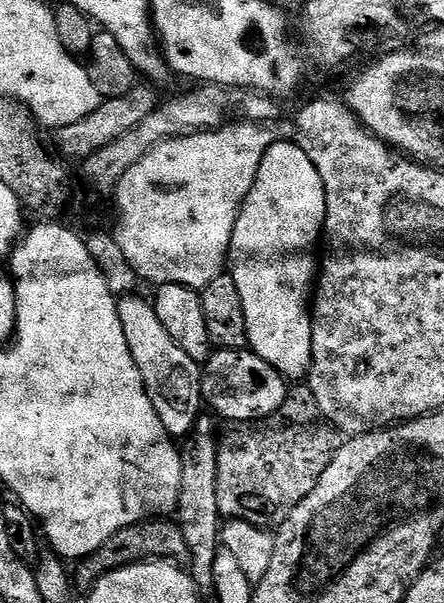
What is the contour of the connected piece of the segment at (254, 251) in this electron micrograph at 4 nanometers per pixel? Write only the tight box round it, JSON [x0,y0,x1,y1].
[228,139,326,379]

